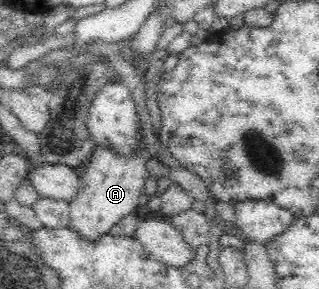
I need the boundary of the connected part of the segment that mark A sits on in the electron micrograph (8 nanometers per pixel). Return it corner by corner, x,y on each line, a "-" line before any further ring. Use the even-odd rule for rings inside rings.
143,143
132,156
119,156
108,148
96,145
88,162
85,163
84,175
80,179
80,188
69,203
71,217
70,229
84,239
94,242
101,236
108,235
109,229
118,224
124,216
138,212
140,194
144,180
148,176
146,162
151,158

